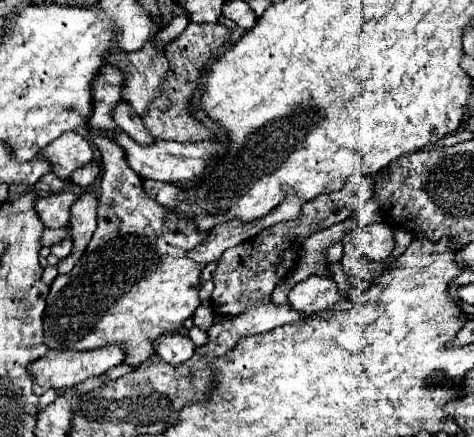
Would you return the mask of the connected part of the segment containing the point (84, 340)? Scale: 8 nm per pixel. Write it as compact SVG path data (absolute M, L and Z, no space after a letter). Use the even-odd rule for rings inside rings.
M103 67L97 79L93 81L93 115L87 123L91 131L93 143L99 147L103 155L103 177L101 177L101 207L99 207L99 225L89 241L83 257L67 275L57 275L51 285L47 307L43 313L43 329L45 343L51 349L97 349L109 343L123 343L127 351L125 363L139 365L155 355L153 341L165 333L177 333L185 319L193 315L199 307L199 289L201 289L201 271L203 265L189 259L187 253L205 241L209 231L199 231L191 217L181 217L159 205L143 191L141 177L127 165L123 149L113 139L121 135L117 123L113 121L113 109L121 101L121 91L125 85L125 77L115 67Z

